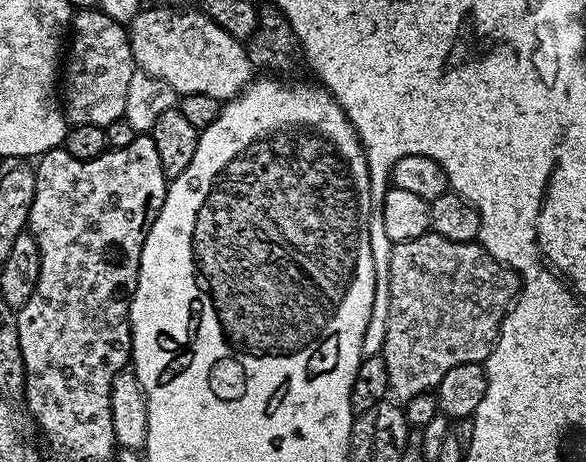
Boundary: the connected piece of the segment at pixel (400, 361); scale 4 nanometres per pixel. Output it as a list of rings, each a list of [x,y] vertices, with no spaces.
[[[434,233],[392,244],[387,276],[389,316],[379,354],[385,362],[389,391],[397,401],[432,392],[455,365],[484,364],[501,333],[501,323],[519,294],[519,276],[508,266],[492,259],[480,242],[453,243]]]

